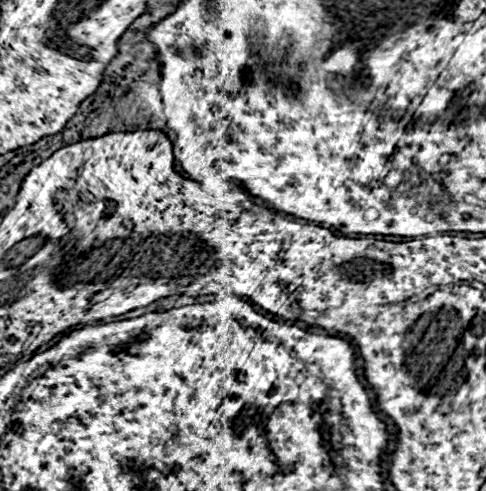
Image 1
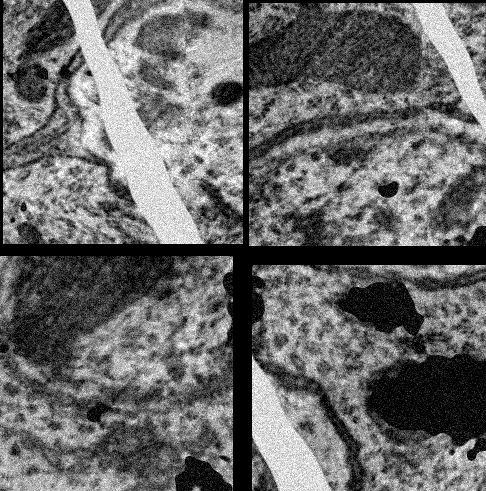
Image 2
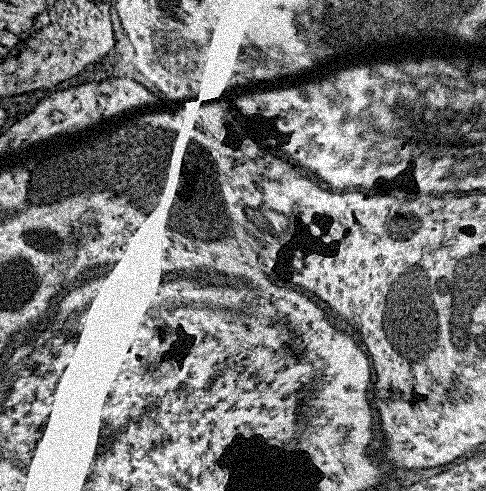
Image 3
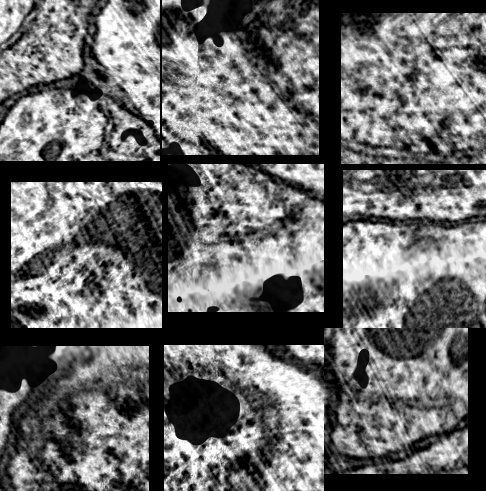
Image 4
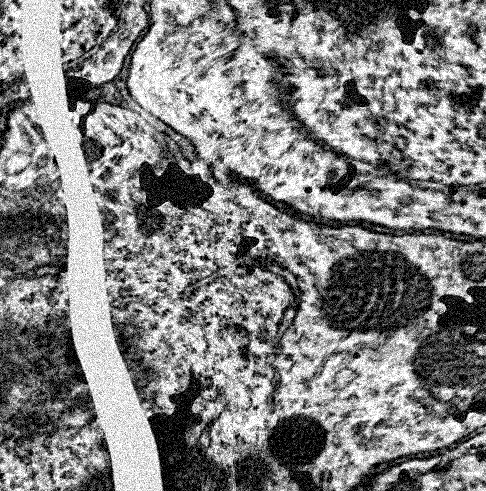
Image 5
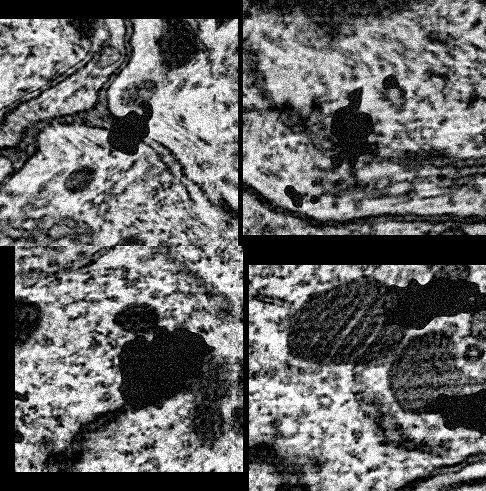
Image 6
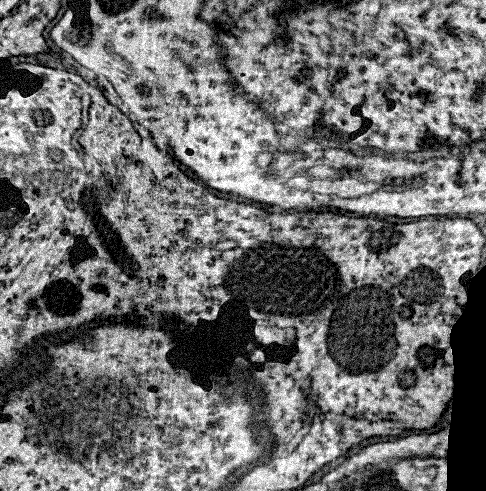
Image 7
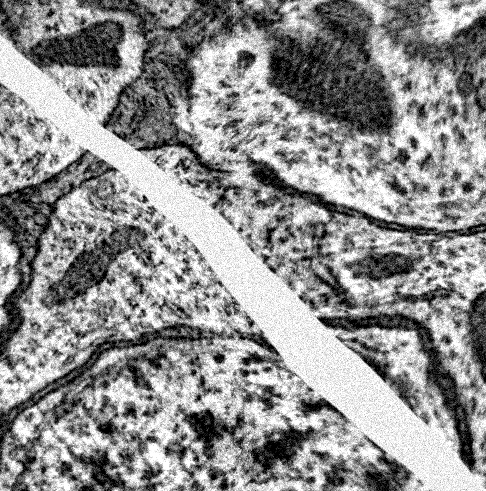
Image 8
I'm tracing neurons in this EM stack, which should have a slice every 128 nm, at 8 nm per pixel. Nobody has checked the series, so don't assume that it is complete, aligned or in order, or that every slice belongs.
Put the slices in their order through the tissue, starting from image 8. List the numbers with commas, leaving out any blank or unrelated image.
8, 1, 2, 3, 4, 7, 6, 5

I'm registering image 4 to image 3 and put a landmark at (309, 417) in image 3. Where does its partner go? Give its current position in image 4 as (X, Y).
(298, 440)

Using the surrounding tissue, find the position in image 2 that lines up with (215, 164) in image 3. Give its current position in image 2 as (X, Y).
(417, 33)

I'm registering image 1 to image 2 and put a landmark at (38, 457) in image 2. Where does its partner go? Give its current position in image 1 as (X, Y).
(342, 188)

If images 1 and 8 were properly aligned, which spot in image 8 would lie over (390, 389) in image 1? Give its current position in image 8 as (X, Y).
(450, 384)

